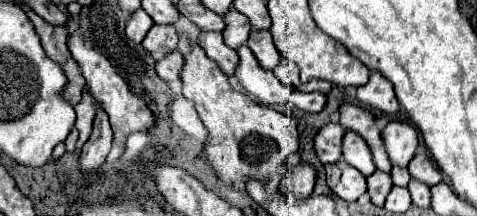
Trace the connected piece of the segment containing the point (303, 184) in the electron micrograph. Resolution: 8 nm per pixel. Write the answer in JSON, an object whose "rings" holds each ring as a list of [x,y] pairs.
{"rings":[[[297,162],[295,166],[287,166],[285,176],[281,178],[279,190],[287,196],[295,198],[307,198],[313,192],[315,186],[315,168],[309,162]]]}

